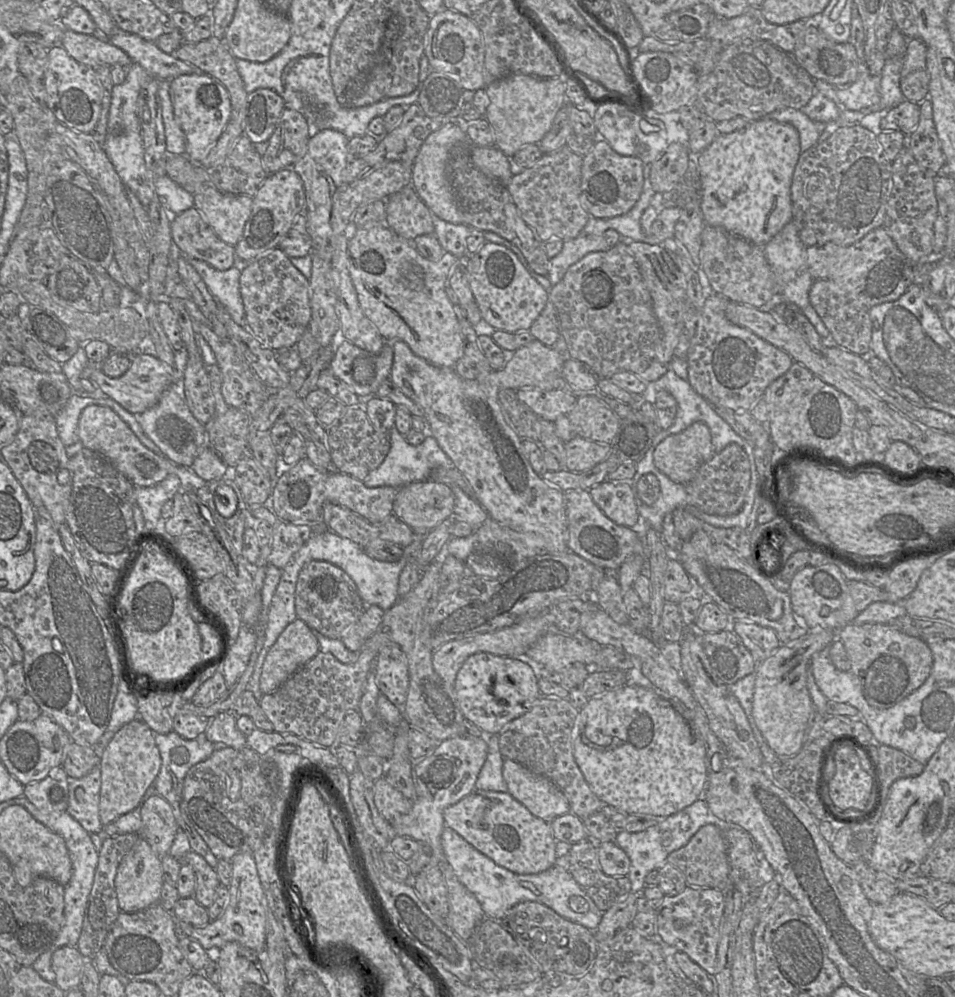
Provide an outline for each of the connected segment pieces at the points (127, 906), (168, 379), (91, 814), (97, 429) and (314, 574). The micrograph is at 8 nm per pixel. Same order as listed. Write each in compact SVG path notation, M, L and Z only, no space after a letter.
M142 837L122 859L115 877L115 890L121 912L132 913L157 904L164 883L161 859Z
M139 353L131 355L132 363L128 371L117 378L106 375L102 369L86 367L82 378L93 381L107 396L111 397L133 414L140 414L154 406L162 394L175 384L175 367L154 355Z
M95 766L93 770L82 778L68 778L69 805L67 813L77 820L90 835L102 835L103 824L99 814L101 768Z
M87 406L80 416L78 430L84 447L107 458L134 486L154 486L179 471L180 465L145 447L126 422L107 406Z
M314 560L301 569L296 584L295 611L297 617L314 632L340 640L343 632L358 620L366 606L354 581L338 566Z

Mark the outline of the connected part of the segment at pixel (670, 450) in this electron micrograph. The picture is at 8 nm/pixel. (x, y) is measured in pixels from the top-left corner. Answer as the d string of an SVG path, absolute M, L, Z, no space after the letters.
M697 422L684 431L668 436L653 449L655 466L672 481L687 484L696 474L699 467L715 454L711 433L706 424Z

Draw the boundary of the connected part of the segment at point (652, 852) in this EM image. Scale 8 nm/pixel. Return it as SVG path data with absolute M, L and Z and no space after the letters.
M700 798L681 811L666 817L661 823L641 832L619 830L615 843L628 855L631 865L628 879L631 881L631 892L641 894L646 887L645 878L653 870L659 871L667 864L668 855L685 846L693 835L704 825L715 824L718 820L710 811L704 798Z

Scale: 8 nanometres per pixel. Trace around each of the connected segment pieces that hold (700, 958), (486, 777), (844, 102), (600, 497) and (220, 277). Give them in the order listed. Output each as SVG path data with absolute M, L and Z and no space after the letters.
M687 886L677 896L665 896L656 909L656 934L669 946L687 954L710 976L714 976L725 904L726 895L717 889Z
M487 734L487 745L487 758L476 781L476 789L508 792L503 777L505 758L499 747L498 734Z
M862 73L858 79L846 88L835 88L842 108L862 111L880 101L880 76Z
M605 481L588 491L597 506L616 524L630 528L640 524L630 481Z
M186 257L202 277L211 293L239 325L246 327L245 311L239 280L242 266L237 264L227 270L217 270L204 261Z

